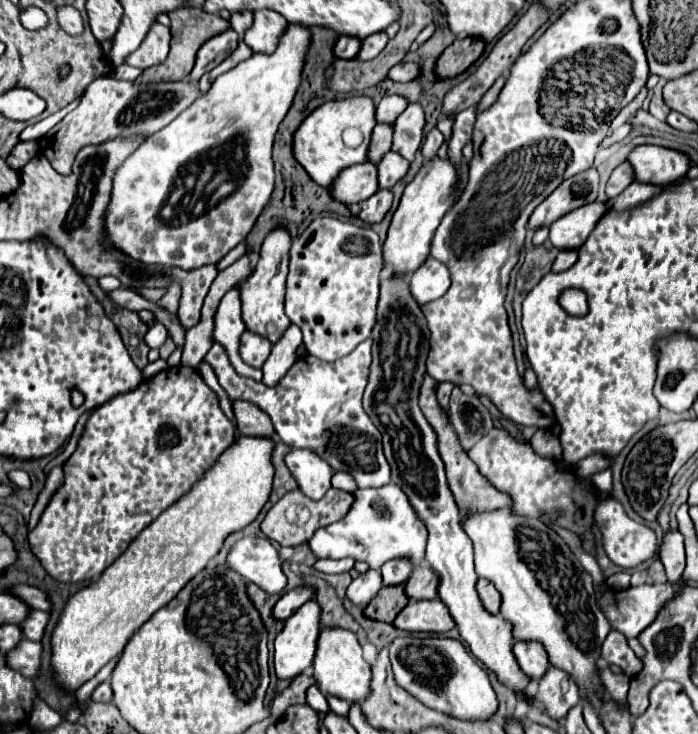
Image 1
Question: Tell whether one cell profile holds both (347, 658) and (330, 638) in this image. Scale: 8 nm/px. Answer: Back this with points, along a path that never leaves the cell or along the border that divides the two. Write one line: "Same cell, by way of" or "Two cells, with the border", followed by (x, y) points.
Same cell, by way of (345, 653)

